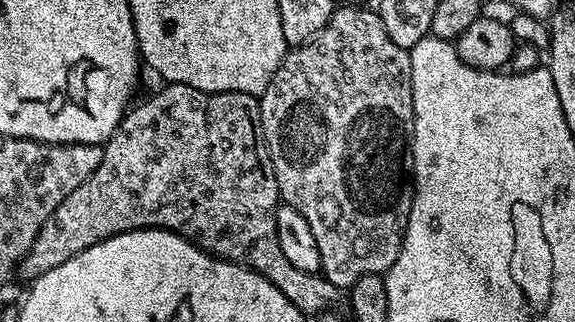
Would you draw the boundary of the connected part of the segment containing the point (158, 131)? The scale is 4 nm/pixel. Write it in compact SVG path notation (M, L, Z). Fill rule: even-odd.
M167 83L162 87L166 88L148 97L139 108L131 107L127 111L114 135L105 141L100 166L44 222L21 257L24 275L40 277L76 254L132 230L165 228L182 236L186 232L220 232L228 224L228 236L234 236L234 248L224 248L224 252L253 264L255 272L273 282L274 272L278 272L274 260L288 258L280 250L277 236L278 183L262 180L254 172L252 148L266 148L259 97L243 92L205 92L183 84Z

